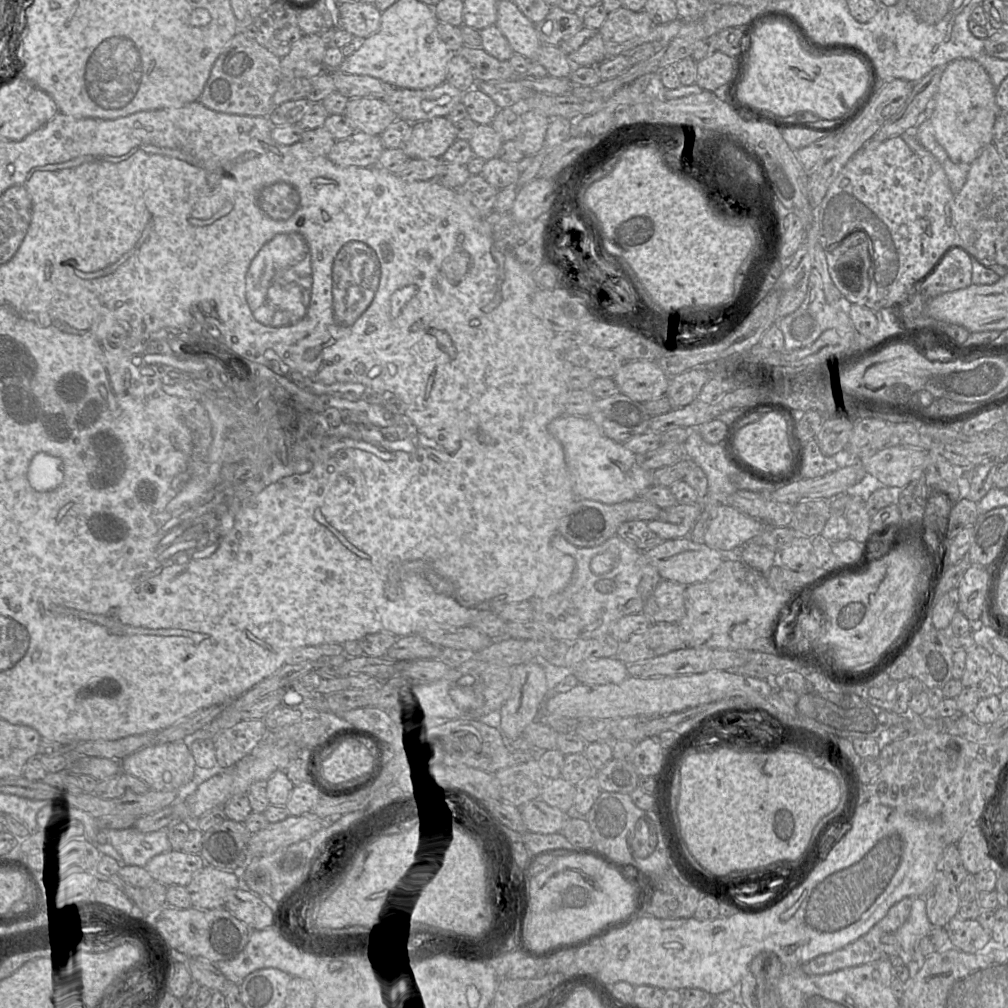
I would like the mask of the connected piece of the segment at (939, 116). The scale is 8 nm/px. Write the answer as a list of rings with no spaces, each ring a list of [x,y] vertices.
[[[961,58],[945,66],[928,118],[937,142],[954,163],[971,164],[992,143],[997,116],[995,94],[996,87],[984,67],[976,60]]]

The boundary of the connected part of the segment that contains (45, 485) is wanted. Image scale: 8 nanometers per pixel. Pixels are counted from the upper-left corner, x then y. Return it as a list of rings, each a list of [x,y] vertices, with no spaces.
[[[39,452],[33,456],[28,466],[27,480],[32,487],[51,491],[63,479],[62,462],[58,457]]]

